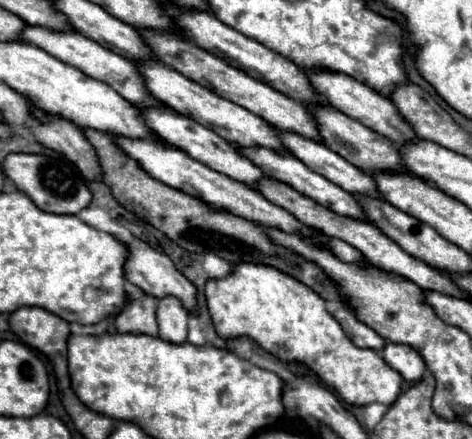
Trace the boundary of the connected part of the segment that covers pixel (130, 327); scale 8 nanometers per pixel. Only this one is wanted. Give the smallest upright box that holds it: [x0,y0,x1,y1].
[116,295,158,337]

